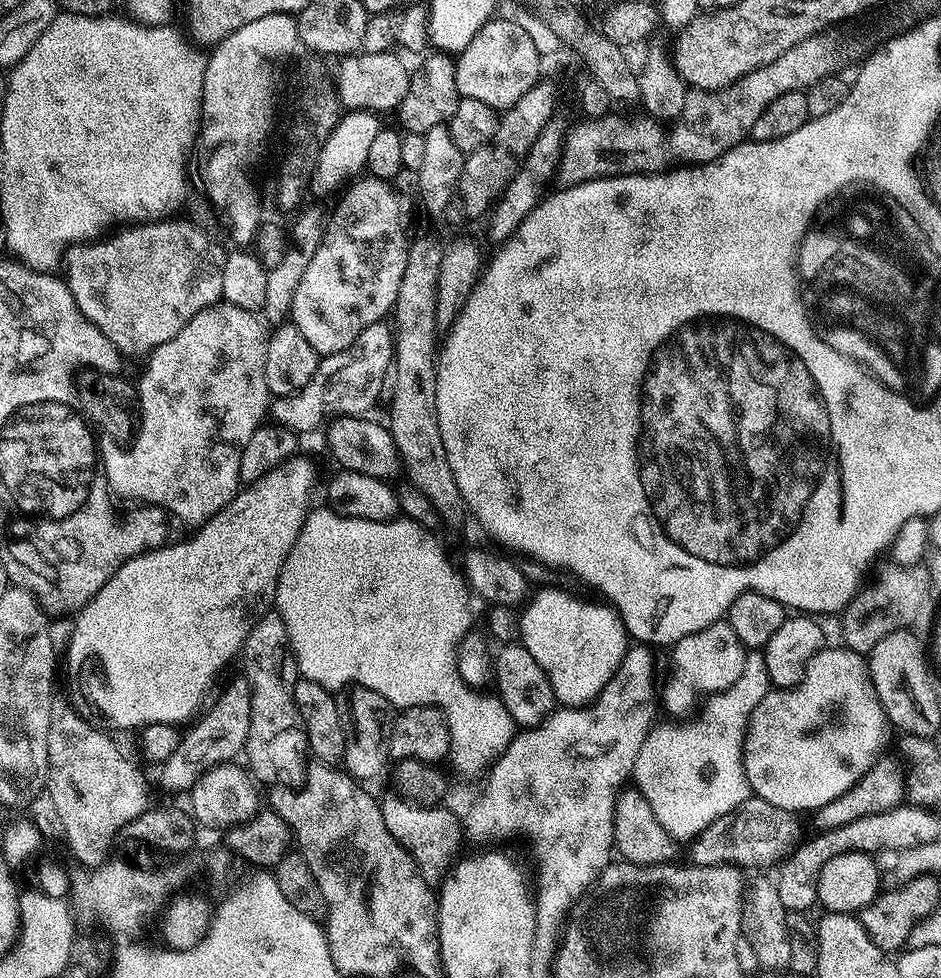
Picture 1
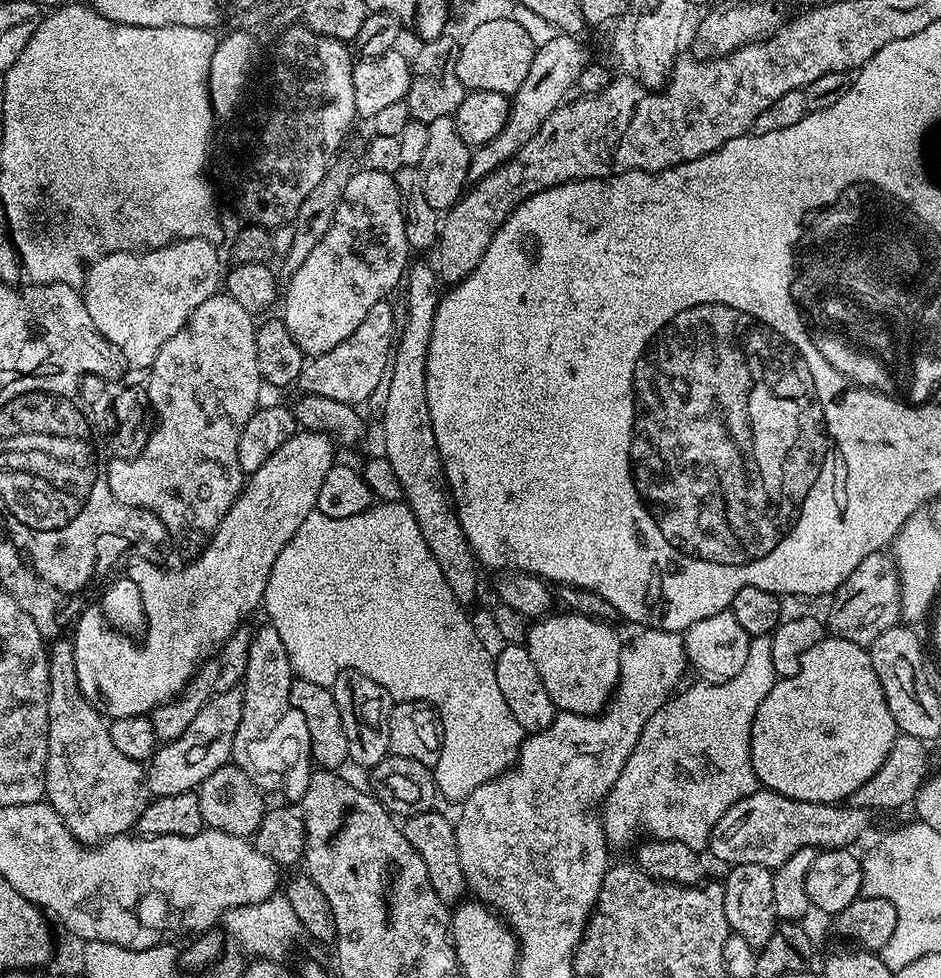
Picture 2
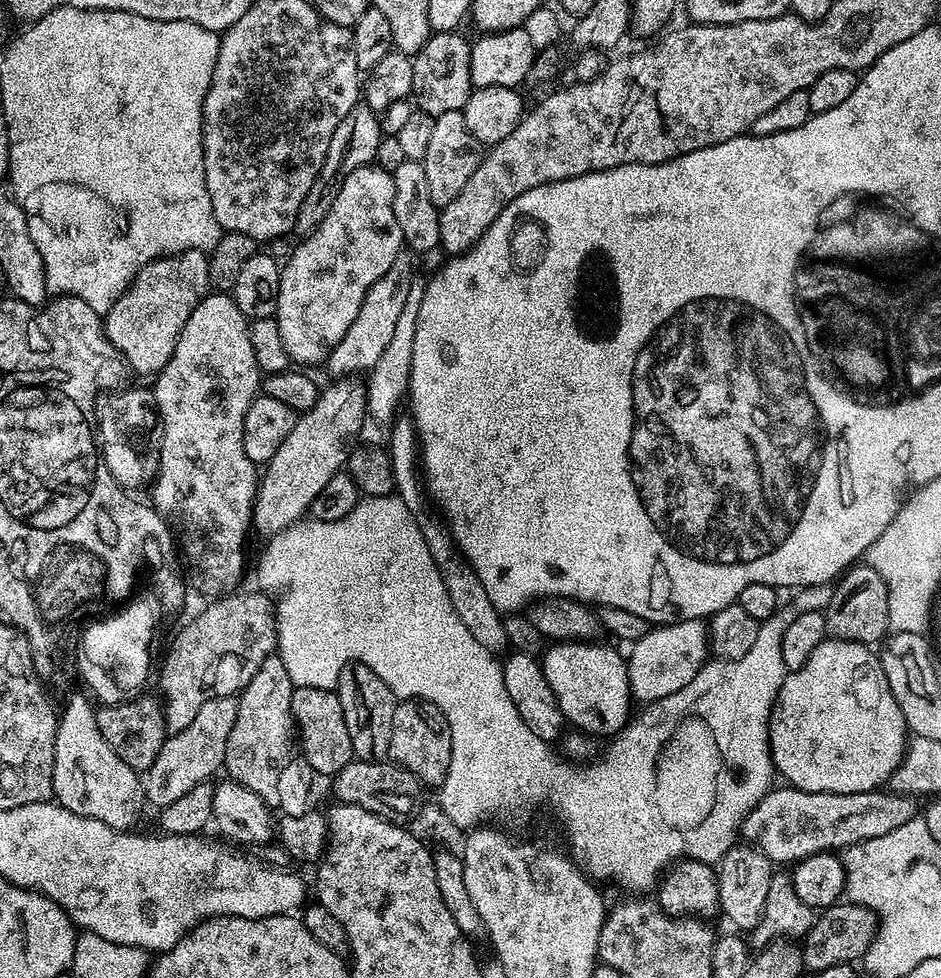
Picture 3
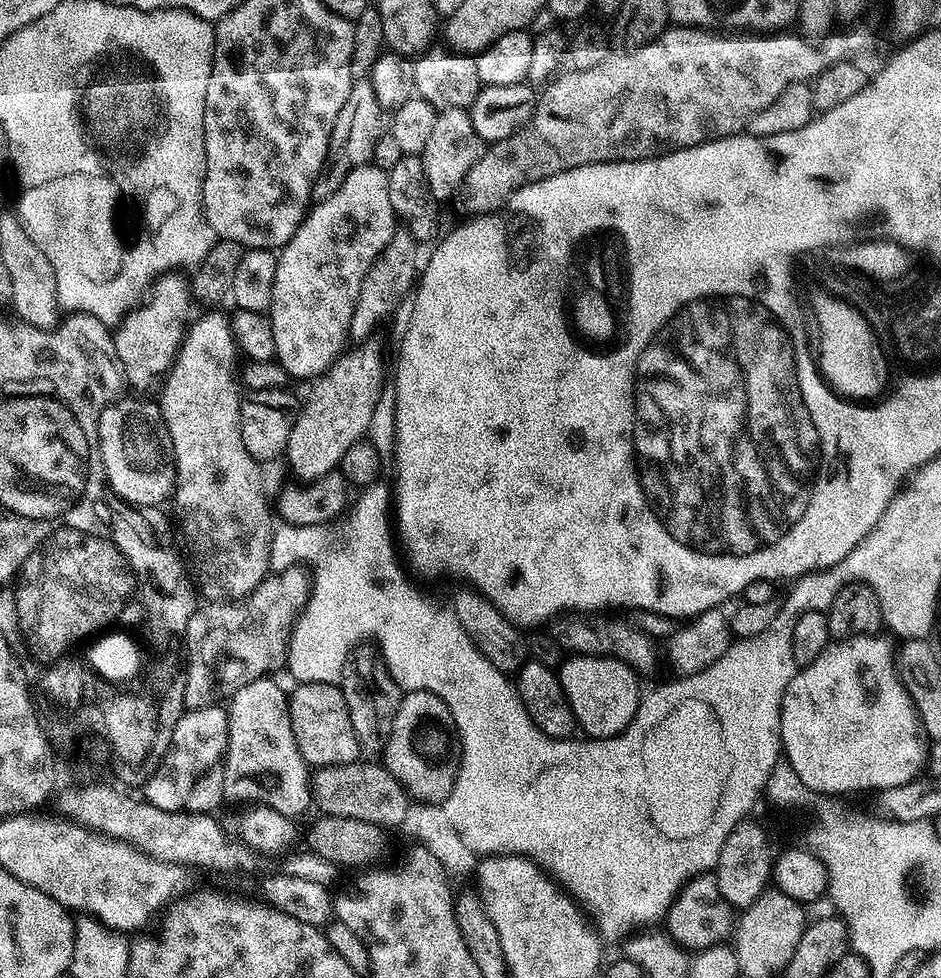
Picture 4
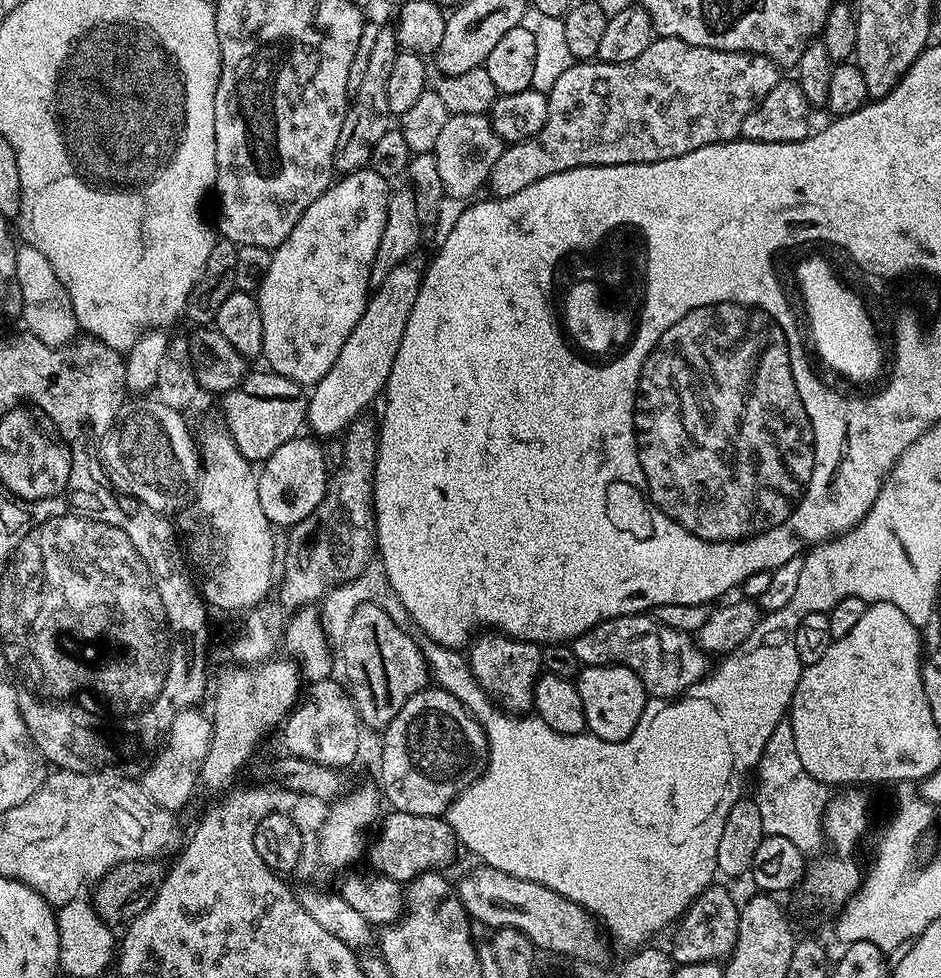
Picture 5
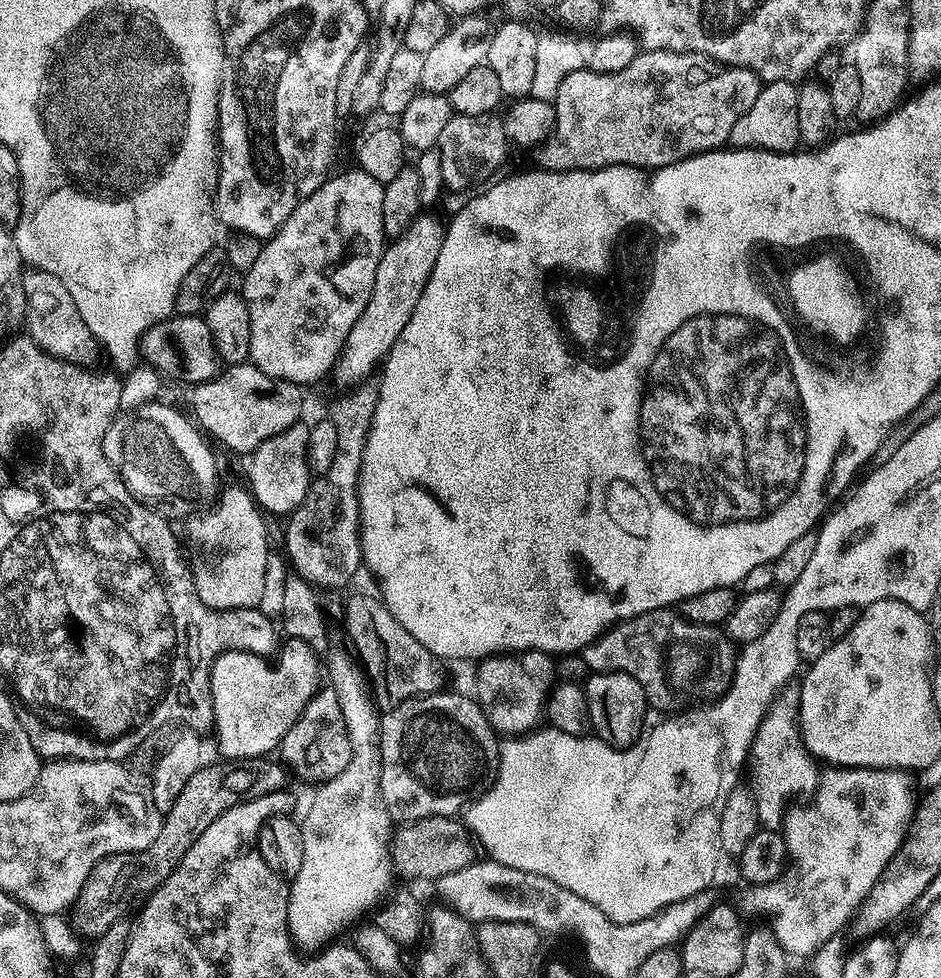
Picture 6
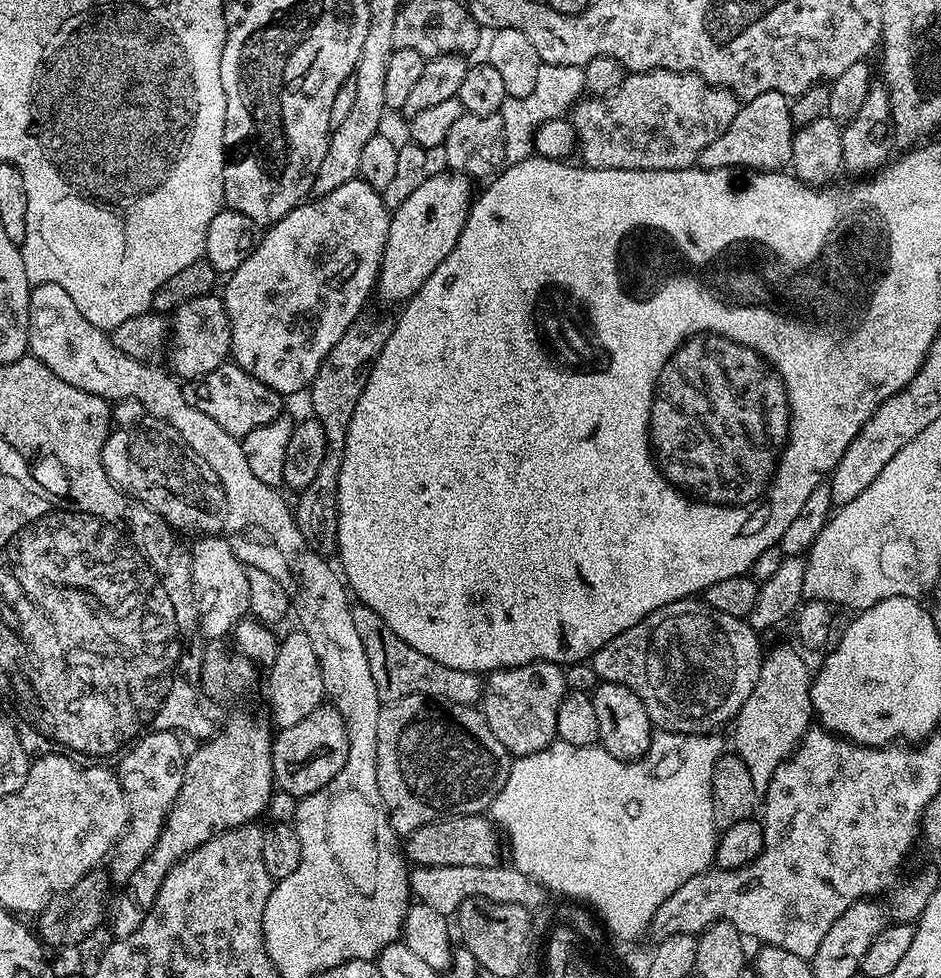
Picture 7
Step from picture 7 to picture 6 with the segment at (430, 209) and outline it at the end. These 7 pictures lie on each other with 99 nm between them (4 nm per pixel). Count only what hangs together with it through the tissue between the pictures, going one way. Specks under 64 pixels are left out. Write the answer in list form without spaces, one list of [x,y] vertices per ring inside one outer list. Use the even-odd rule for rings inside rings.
[[[421,214],[401,236],[395,237],[385,247],[378,262],[378,274],[374,274],[370,302],[366,302],[366,310],[358,314],[358,322],[354,322],[350,329],[336,362],[334,377],[338,383],[355,386],[369,379],[381,367],[394,342],[398,342],[398,334],[402,334],[406,322],[410,322],[410,314],[414,314],[418,298],[422,298],[422,290],[434,270],[434,262],[438,262],[438,250],[442,250],[445,235],[445,221],[443,224],[436,216]]]

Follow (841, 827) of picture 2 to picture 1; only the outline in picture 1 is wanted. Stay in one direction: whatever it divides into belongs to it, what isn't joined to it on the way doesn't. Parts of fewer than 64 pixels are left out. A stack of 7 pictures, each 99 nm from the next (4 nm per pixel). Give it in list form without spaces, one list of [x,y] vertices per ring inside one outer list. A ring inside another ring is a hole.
[[[750,798],[730,814],[722,814],[722,818],[710,822],[706,830],[692,837],[687,845],[687,859],[698,866],[735,864],[741,870],[764,870],[767,864],[775,865],[785,855],[784,847],[791,842],[792,835],[796,832],[796,824],[792,820],[795,819],[790,818],[790,813],[786,810],[770,806],[770,802],[765,800]]]

